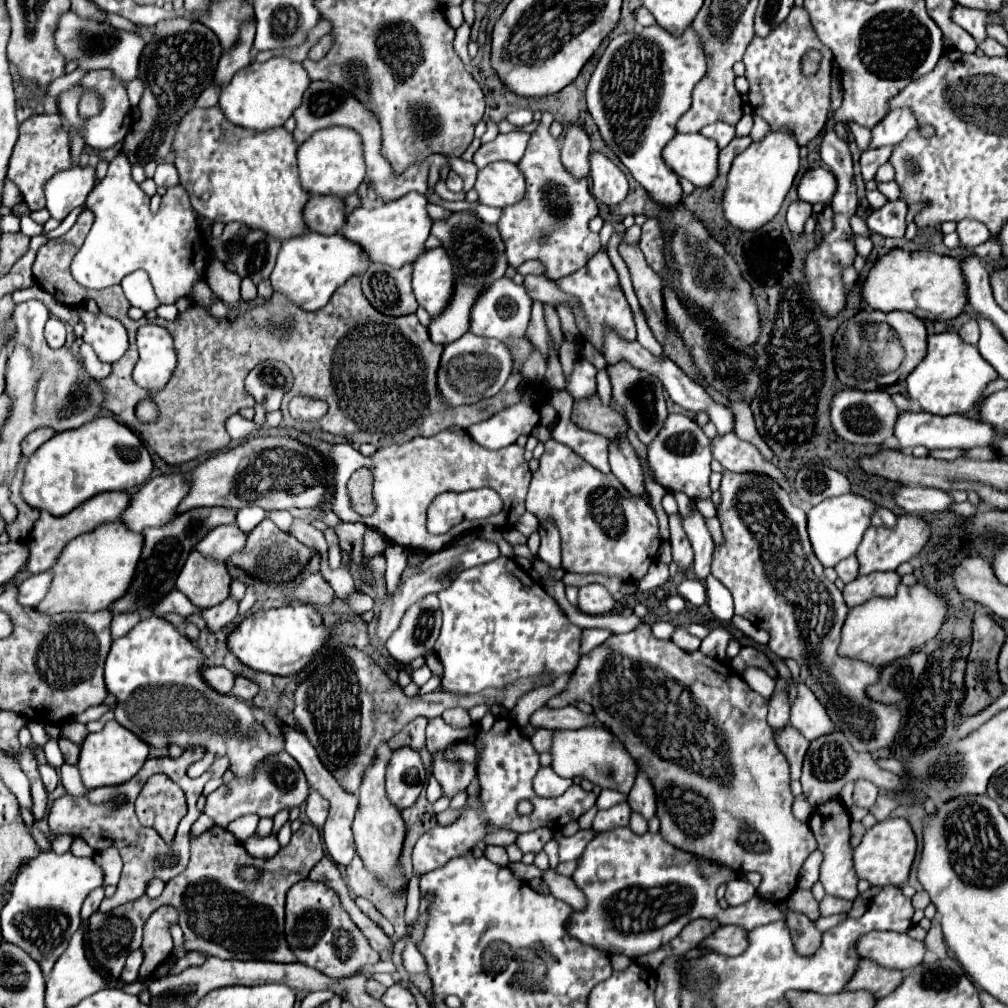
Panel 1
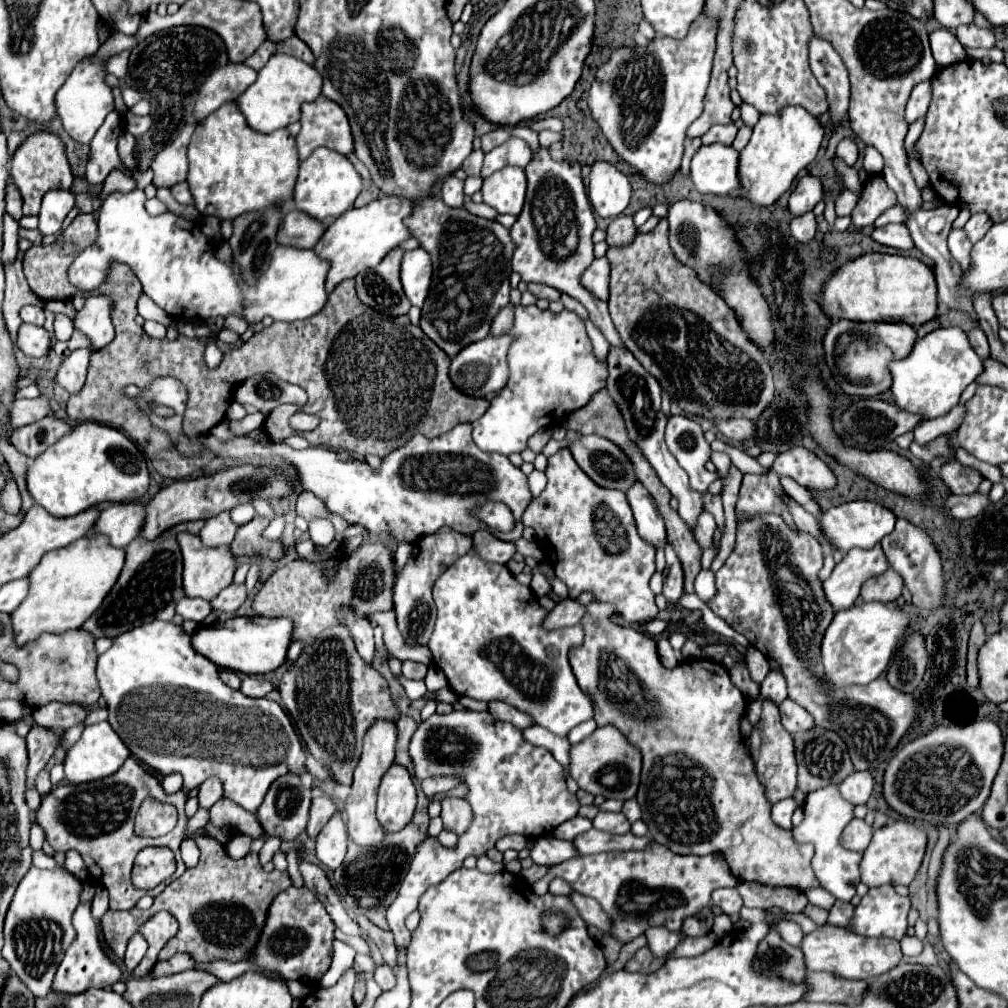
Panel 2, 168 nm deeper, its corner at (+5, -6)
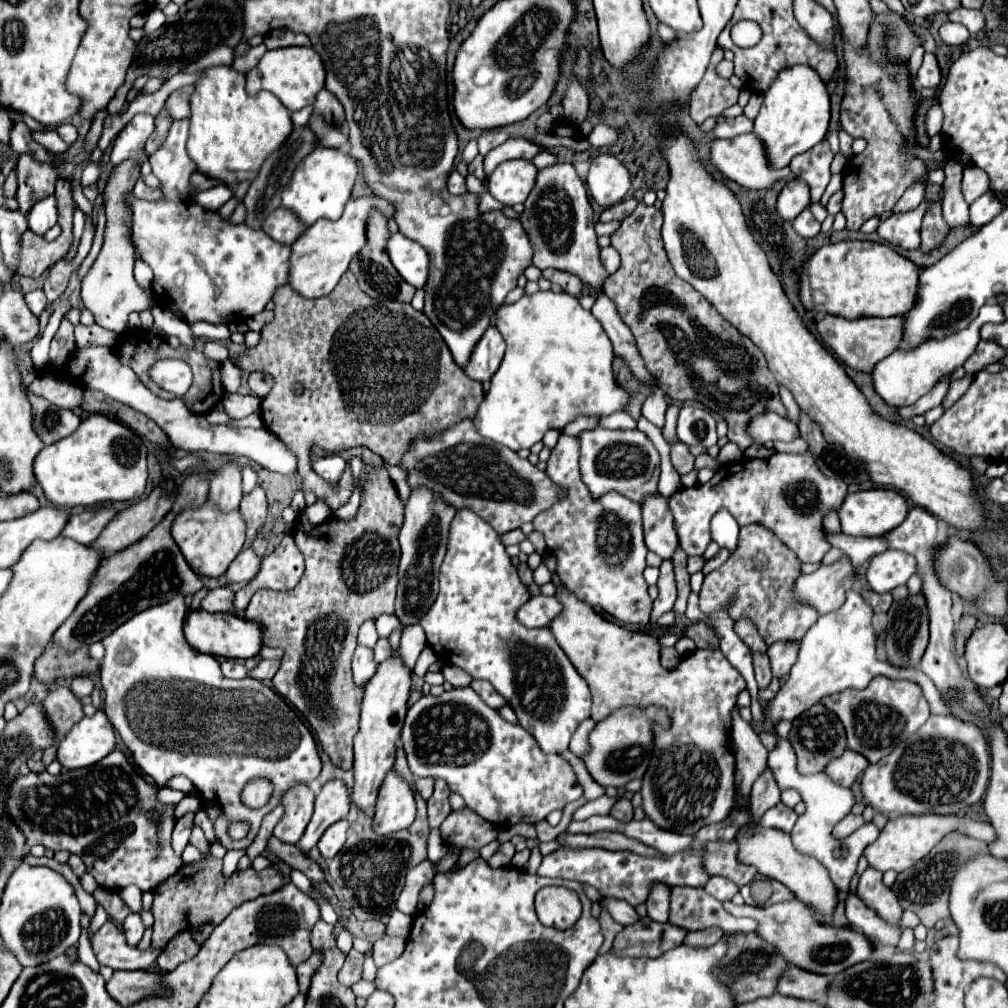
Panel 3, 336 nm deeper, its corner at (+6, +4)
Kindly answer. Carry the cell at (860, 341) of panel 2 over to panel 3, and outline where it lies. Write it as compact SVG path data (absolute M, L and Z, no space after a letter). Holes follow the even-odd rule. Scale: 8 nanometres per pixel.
M826 314L818 324L818 334L824 340L824 344L850 368L872 372L874 364L886 358L890 352L894 352L902 340L902 316L890 316L890 318L858 318L858 320L846 320L842 316Z

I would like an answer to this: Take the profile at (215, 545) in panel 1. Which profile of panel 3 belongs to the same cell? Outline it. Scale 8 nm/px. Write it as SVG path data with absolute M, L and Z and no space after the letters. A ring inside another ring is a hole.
M228 462L218 468L210 482L210 500L222 510L236 510L242 498L242 474L238 462Z

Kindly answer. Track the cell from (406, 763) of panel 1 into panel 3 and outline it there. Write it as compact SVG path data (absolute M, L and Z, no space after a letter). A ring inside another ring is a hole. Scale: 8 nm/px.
M390 770L380 786L372 830L378 836L388 836L406 830L416 818L416 804L410 786Z

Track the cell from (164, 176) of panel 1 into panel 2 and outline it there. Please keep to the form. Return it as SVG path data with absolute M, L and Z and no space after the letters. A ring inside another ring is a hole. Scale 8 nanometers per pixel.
M179 182L179 184L171 186L169 190L171 190L171 194L173 194L173 198L175 198L177 202L181 202L181 204L191 204L191 202L193 202L191 192L189 192L189 186L187 186L185 182Z

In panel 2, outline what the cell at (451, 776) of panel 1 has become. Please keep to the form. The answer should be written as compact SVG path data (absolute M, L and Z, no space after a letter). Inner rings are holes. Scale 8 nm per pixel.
M447 796L441 800L441 818L445 828L463 834L471 822L471 806L467 800Z

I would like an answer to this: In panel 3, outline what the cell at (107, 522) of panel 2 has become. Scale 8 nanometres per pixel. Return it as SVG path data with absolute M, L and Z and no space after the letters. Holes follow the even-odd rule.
M90 508L78 514L70 514L60 536L72 538L80 544L90 544L96 540L94 536L98 536L102 528L114 518L114 514L116 512L112 508Z

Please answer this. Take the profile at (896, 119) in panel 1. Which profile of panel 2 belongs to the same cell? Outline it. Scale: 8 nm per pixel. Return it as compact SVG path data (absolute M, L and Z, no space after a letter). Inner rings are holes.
M921 82L915 86L915 90L911 92L911 98L907 102L905 108L905 122L913 124L915 120L923 118L927 108L929 108L929 100L931 100L931 88L929 82Z

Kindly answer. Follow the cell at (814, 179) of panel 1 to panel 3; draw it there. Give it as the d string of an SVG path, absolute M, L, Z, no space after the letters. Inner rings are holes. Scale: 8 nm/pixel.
M790 180L776 202L776 212L778 216L782 216L782 220L794 220L806 206L810 204L810 194L808 194L808 186L804 180Z

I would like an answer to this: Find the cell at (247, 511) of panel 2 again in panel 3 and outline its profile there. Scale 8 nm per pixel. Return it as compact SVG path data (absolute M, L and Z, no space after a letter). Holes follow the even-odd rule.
M242 466L242 482L244 482L244 494L248 494L256 486L258 474L252 470L252 466Z

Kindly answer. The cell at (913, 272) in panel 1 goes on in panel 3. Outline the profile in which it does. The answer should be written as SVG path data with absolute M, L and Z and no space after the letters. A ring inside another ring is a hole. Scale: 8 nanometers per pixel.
M838 242L818 248L802 264L800 302L806 310L838 314L842 318L902 316L916 296L918 266L892 248L876 242Z

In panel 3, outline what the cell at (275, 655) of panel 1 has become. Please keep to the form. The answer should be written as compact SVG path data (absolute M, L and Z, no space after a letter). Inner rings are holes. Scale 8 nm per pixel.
M202 608L188 610L184 618L184 638L192 648L204 654L212 656L224 656L224 658L254 658L262 648L262 626L230 614L210 614Z

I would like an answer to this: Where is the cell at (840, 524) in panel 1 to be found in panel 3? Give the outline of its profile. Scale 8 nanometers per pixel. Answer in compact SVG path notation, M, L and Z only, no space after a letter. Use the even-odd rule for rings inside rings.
M884 488L848 494L842 508L838 510L842 532L850 536L884 536L890 530L894 530L898 524L902 524L906 514L908 514L906 498L896 490L884 490Z

